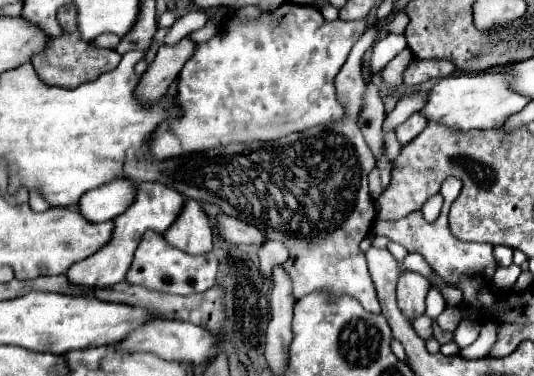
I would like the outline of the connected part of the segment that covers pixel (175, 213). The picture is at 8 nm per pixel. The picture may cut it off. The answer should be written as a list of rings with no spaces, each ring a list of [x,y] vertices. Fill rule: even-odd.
[[[140,182],[138,184],[138,198],[136,202],[114,220],[114,232],[112,232],[112,240],[102,246],[96,254],[76,262],[68,272],[68,280],[72,284],[82,284],[82,286],[94,286],[94,288],[108,288],[114,286],[116,282],[122,282],[126,278],[126,272],[132,264],[132,256],[136,246],[140,244],[142,236],[146,230],[164,234],[174,220],[180,216],[182,208],[186,204],[186,198],[182,194],[178,194],[176,190],[170,190],[168,186],[162,186],[160,182]]]

